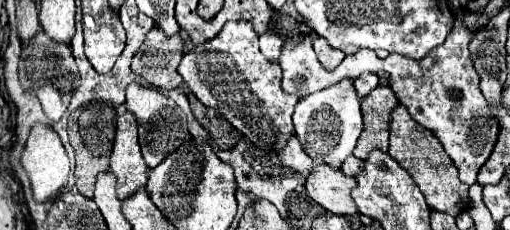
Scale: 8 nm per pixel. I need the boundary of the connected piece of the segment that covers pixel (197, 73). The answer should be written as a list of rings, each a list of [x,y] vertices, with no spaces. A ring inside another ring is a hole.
[[[225,22],[217,38],[195,46],[183,56],[179,74],[183,76],[187,88],[205,106],[219,110],[243,136],[257,144],[257,148],[279,152],[295,134],[291,114],[299,98],[283,92],[281,64],[277,60],[267,60],[261,54],[257,32],[251,22]]]

